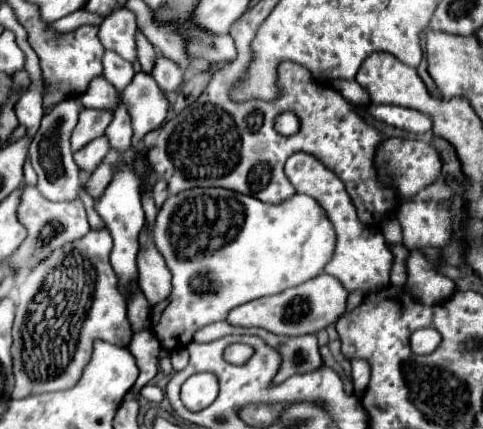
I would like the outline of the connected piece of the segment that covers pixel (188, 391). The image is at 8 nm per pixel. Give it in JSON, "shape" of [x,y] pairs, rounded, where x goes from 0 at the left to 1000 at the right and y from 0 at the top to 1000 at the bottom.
{"shape":[[[395,876],[375,904],[375,932],[391,956],[408,960],[449,928],[449,909],[453,900],[445,876]]]}

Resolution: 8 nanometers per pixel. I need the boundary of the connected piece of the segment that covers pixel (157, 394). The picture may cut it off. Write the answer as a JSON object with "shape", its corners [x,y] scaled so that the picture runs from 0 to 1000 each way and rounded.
{"shape":[[[304,895],[292,907],[292,923],[300,930],[331,939],[340,925],[337,909],[323,897]]]}

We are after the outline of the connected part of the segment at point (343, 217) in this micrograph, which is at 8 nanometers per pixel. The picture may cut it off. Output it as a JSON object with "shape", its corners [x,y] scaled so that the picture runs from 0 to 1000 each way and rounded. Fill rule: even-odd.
{"shape":[[[611,354],[590,382],[590,406],[598,424],[607,424],[611,443],[648,457],[673,485],[681,513],[689,517],[689,531],[698,541],[698,578],[681,620],[673,620],[673,634],[702,648],[723,681],[752,676],[756,685],[764,685],[797,671],[805,662],[814,592],[797,573],[789,545],[772,545],[772,536],[764,536],[756,522],[743,517],[739,490],[727,476],[727,462],[718,462],[714,434],[698,415],[698,406],[689,406],[677,387],[669,387],[652,364],[636,354]]]}

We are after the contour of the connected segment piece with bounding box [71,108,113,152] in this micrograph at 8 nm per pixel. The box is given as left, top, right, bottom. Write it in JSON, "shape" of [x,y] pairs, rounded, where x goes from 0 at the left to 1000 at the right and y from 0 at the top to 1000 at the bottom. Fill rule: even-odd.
{"shape":[[[172,252],[164,266],[164,284],[147,308],[147,350],[159,354],[168,350],[176,336],[184,336],[188,326],[205,322],[217,312],[217,298],[226,294],[234,266],[213,261],[213,256],[188,256],[188,252]]]}

